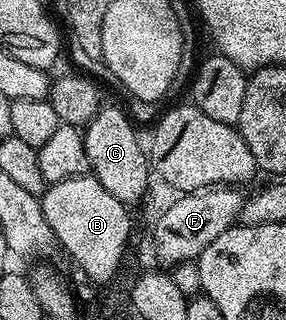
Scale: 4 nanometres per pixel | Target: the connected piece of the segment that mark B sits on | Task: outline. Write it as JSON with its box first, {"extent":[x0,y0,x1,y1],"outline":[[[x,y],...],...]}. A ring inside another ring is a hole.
{"extent":[40,175,131,283],"outline":[[[82,175],[63,179],[59,183],[48,186],[45,192],[40,194],[41,210],[47,219],[47,227],[51,227],[53,240],[58,246],[69,252],[69,257],[90,277],[93,281],[106,283],[115,275],[116,269],[120,266],[120,259],[126,248],[131,245],[129,239],[129,213],[130,210],[99,179],[92,175]]]}

